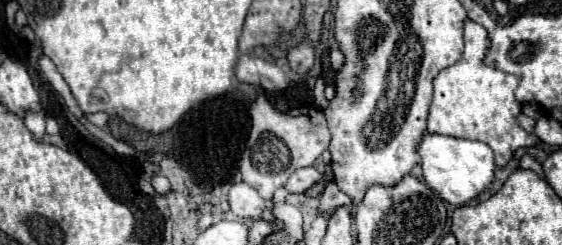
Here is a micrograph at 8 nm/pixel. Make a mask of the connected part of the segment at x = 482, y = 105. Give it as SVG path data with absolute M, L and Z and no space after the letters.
M466 20L464 22L464 52L462 52L462 58L456 64L444 68L434 78L434 100L432 100L430 114L428 114L428 130L434 132L434 134L480 140L480 142L488 144L492 148L492 152L494 152L496 166L504 168L518 148L532 148L532 146L538 144L538 138L534 134L528 134L518 124L518 116L522 114L522 104L516 100L514 90L518 88L518 80L520 78L514 76L514 74L500 72L500 70L496 70L492 66L486 66L484 58L486 58L488 48L490 48L490 38L488 38L486 28L482 28L474 20Z

